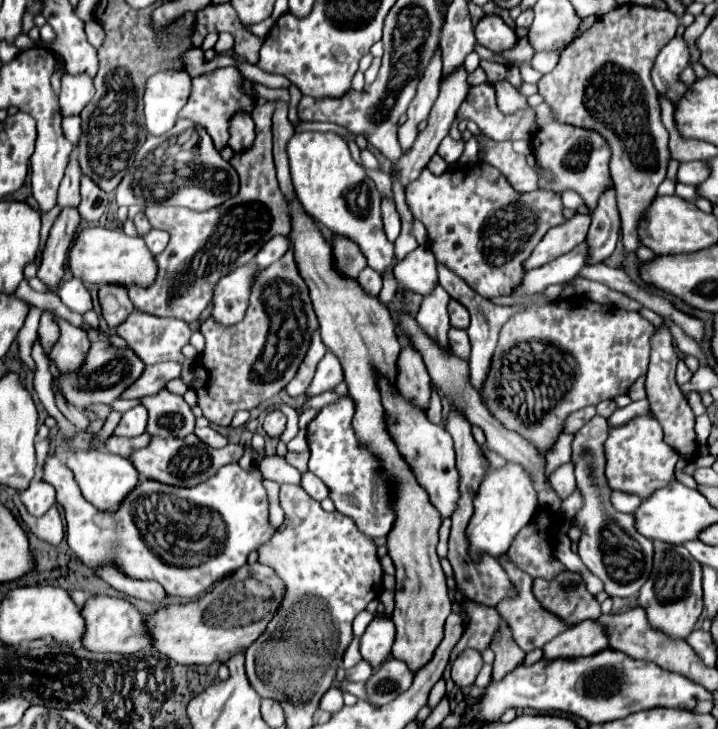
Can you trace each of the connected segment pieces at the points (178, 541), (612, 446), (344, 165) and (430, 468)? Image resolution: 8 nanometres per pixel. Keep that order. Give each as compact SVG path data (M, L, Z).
M48 454L42 472L42 480L56 488L56 500L64 508L68 546L88 568L98 568L112 562L132 578L160 582L168 596L196 598L206 594L208 588L216 584L216 580L222 580L224 576L244 566L248 554L258 550L260 544L268 542L274 534L274 528L268 522L268 498L262 486L262 474L256 466L252 470L242 470L238 464L228 464L220 468L216 476L194 488L176 488L142 478L140 484L122 502L118 512L100 512L88 504L88 500L84 500L80 494L72 472L68 472L66 464L54 454Z
M652 412L648 416L638 416L622 428L612 428L606 440L606 478L612 490L634 492L640 498L648 498L654 490L666 486L678 462L678 454L662 440L662 428L656 424Z
M296 132L288 140L286 152L288 152L288 160L290 160L290 174L292 174L296 198L300 200L304 212L310 214L312 218L316 218L318 222L322 222L324 226L328 226L334 234L352 238L366 254L368 266L372 270L380 272L384 278L384 272L390 268L390 264L394 260L394 244L386 240L384 230L382 230L382 212L380 212L382 200L380 200L380 194L378 194L374 182L366 176L364 168L352 160L346 140L336 132Z
M380 380L380 392L382 392L382 404L388 412L388 430L398 444L402 456L412 466L418 482L428 490L432 504L440 510L442 518L450 518L456 510L456 502L460 500L460 474L456 468L456 454L452 448L452 438L444 428L438 424L432 424L426 418L426 412L420 408L414 408L408 400L400 396L396 388L390 386L388 380Z

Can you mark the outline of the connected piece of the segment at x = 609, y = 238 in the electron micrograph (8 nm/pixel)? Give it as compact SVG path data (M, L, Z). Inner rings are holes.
M608 188L608 192L600 196L598 208L592 210L590 216L592 216L592 226L588 230L588 246L590 246L588 264L598 264L614 252L618 242L620 214L616 206L614 188Z

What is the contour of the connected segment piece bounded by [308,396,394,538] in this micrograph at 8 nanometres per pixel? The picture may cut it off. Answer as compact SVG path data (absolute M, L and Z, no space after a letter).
M344 396L334 404L328 404L320 410L320 414L308 426L308 446L310 446L310 472L322 478L322 482L330 488L330 498L336 504L336 510L354 520L354 524L372 538L388 536L394 512L390 508L392 490L388 482L382 478L380 462L374 454L358 444L358 438L352 430L354 402Z

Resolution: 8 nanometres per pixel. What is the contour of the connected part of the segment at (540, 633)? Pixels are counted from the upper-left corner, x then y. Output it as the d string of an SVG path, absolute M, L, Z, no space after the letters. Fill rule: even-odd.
M508 554L500 556L500 564L502 568L508 572L512 584L516 586L518 590L518 598L514 600L504 600L500 606L498 606L498 612L502 614L502 618L506 620L510 632L512 632L512 638L516 640L516 644L524 650L524 652L532 652L534 648L542 648L546 642L550 642L552 638L556 638L560 632L568 630L568 626L564 622L560 622L556 616L552 616L550 612L542 610L542 606L538 604L538 600L534 598L532 594L532 578L526 574L526 572L520 572L520 568L516 568L510 560L508 560Z

